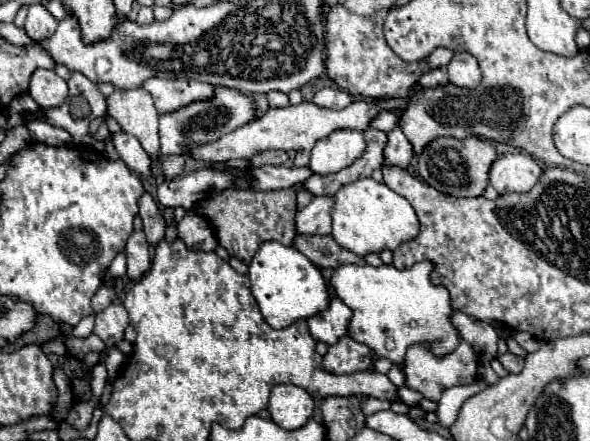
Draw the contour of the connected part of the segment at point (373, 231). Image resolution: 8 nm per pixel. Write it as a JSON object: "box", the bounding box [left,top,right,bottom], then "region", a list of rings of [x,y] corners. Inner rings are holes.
{"box":[333,179,419,257],"region":[[[357,179],[335,193],[335,209],[333,209],[333,239],[365,257],[367,253],[381,253],[383,249],[397,249],[401,243],[407,243],[419,235],[419,219],[413,205],[389,189],[385,183],[377,183],[375,179]]]}

